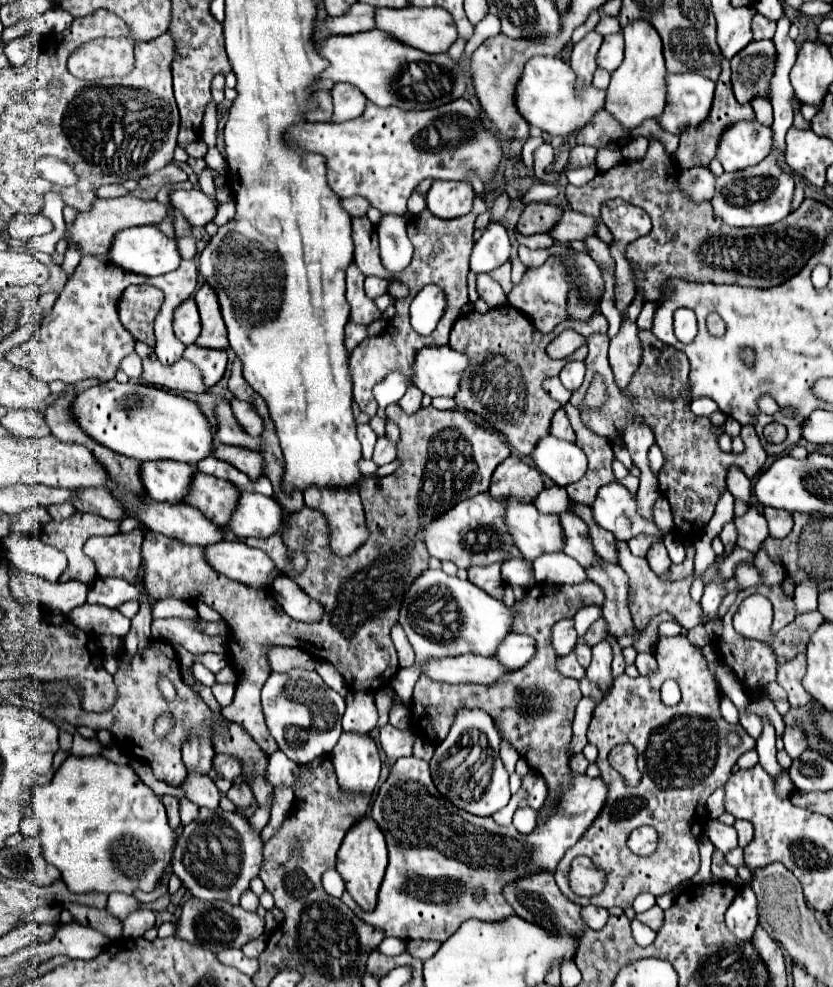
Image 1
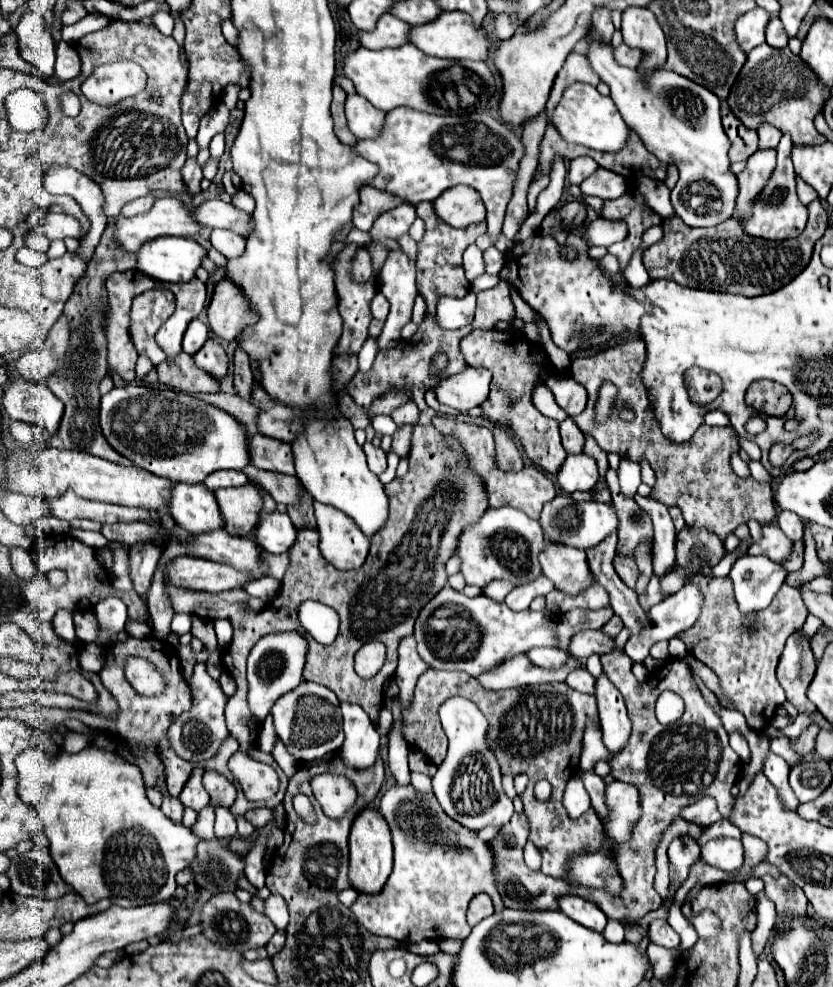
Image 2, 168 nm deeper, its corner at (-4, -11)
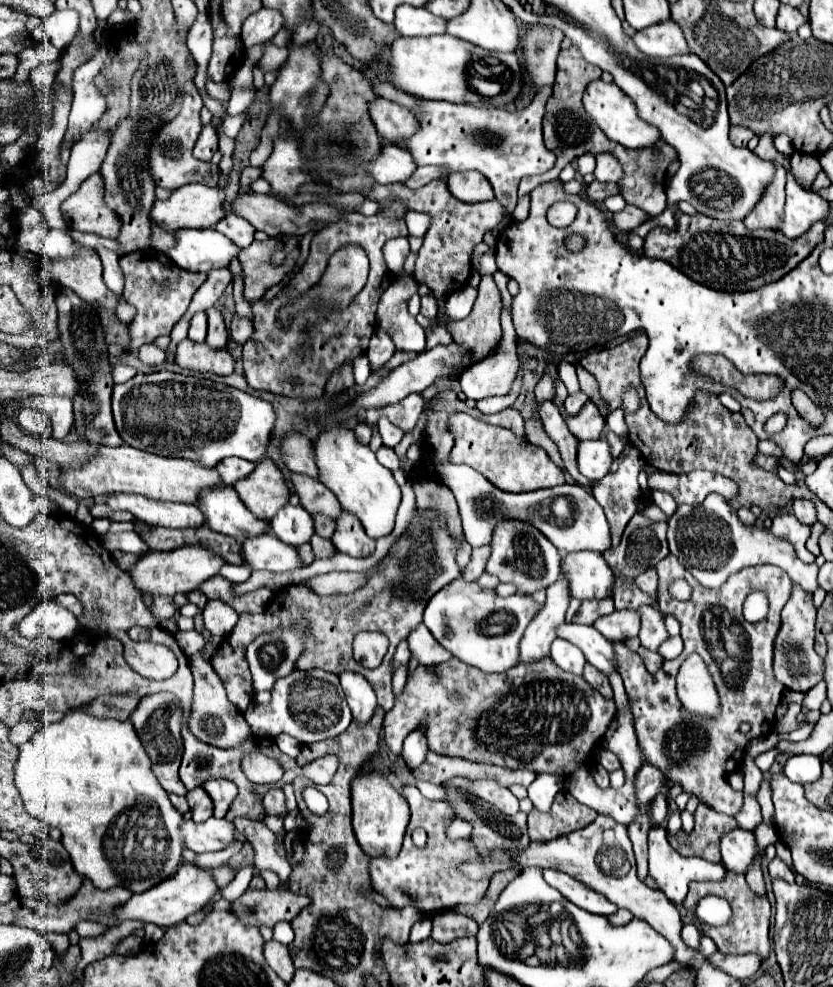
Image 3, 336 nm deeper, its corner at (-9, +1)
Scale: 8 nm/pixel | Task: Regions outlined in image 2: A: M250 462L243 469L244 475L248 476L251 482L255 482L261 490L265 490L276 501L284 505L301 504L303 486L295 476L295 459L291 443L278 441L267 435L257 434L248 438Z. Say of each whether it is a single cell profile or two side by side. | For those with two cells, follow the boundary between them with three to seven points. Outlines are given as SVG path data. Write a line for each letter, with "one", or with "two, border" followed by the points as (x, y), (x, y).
A: two, border (250, 464), (263, 470), (294, 476)

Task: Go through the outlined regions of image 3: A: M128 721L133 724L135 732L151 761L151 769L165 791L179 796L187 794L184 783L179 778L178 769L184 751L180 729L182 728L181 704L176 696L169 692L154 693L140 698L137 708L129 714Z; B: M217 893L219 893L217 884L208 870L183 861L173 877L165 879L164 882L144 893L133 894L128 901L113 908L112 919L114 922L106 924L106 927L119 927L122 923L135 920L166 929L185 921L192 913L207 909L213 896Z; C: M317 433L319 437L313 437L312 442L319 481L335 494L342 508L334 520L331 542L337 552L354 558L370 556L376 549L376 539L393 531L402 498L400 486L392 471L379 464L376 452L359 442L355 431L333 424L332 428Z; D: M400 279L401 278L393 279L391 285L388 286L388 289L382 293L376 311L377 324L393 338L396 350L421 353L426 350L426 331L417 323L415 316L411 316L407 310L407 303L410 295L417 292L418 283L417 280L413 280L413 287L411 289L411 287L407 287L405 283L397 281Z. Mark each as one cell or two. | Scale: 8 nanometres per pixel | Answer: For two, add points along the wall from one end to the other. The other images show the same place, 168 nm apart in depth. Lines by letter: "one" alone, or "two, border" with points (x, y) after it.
A: one
B: one
C: two, border (342, 510), (350, 511), (361, 523), (364, 531), (375, 539)
D: one

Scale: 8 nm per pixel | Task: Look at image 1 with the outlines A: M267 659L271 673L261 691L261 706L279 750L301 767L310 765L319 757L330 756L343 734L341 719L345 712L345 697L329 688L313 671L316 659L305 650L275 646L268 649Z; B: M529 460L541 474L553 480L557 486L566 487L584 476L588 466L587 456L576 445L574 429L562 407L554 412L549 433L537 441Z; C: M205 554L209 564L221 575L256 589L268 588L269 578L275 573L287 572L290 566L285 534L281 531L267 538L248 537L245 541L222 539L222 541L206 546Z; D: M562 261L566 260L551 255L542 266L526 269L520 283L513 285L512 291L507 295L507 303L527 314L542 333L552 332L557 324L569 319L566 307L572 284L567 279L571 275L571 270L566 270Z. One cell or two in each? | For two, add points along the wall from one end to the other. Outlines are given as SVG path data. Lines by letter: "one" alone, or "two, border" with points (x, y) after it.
A: two, border (312, 671), (303, 667), (292, 667), (287, 671), (271, 672)
B: two, border (548, 433), (561, 438), (574, 442)
C: two, border (245, 541), (247, 545), (261, 549), (273, 561), (278, 572)
D: one

